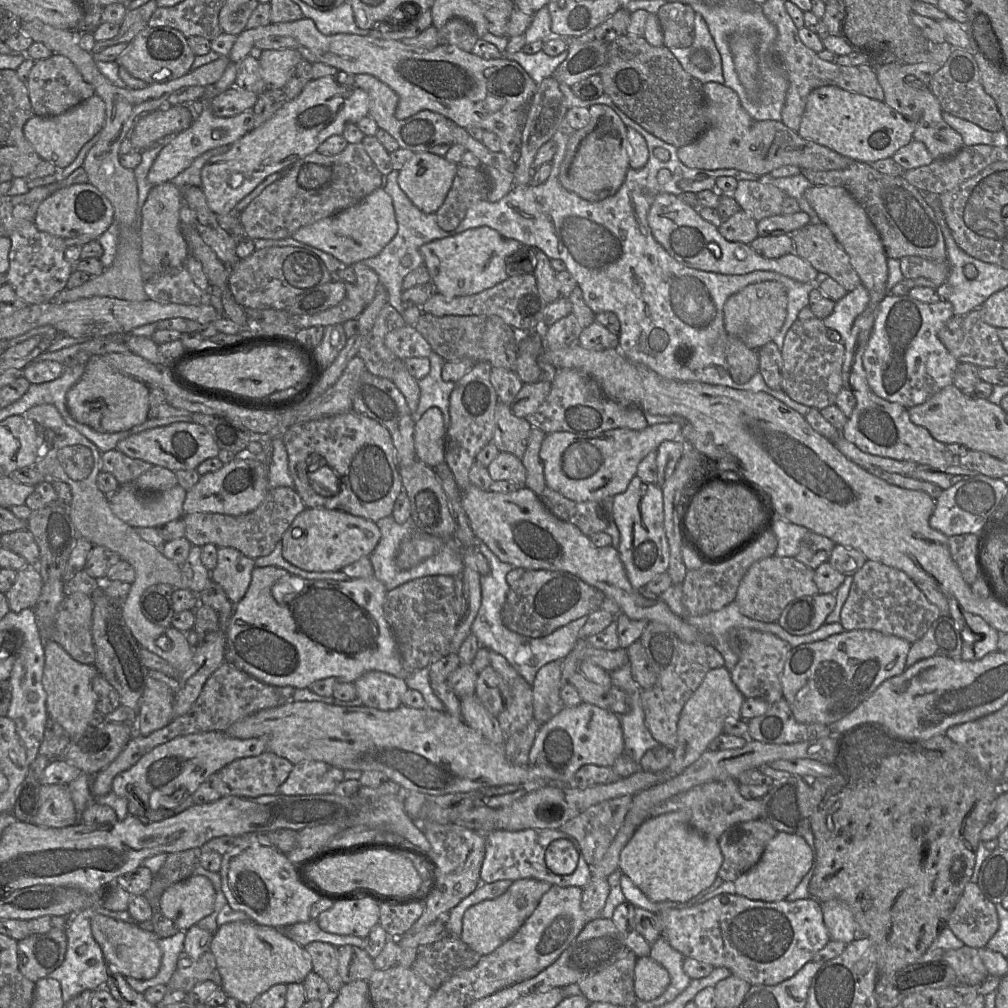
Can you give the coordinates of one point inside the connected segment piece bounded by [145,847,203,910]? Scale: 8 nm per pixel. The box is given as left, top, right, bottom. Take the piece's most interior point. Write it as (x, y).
(179, 866)

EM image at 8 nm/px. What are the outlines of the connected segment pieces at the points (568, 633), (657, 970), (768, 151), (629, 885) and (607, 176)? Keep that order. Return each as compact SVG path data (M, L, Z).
M478 540L477 550L487 559L490 573L480 576L481 605L473 621L471 632L476 636L480 646L505 657L517 673L532 685L541 667L552 661L562 661L570 653L580 638L580 629L586 623L588 616L580 617L540 638L526 637L509 630L501 620L501 610L510 589L506 575L513 566L502 562L481 540Z
M650 956L637 958L634 991L637 999L652 1001L662 995L670 984L667 970Z
M716 82L703 84L705 131L692 143L678 148L679 160L701 170L736 169L763 176L782 166L797 166L814 171L842 170L853 161L837 152L800 137L781 121L754 120L742 107L737 94Z
M621 874L621 878L620 878L620 886L626 901L631 903L635 908L643 908L656 915L659 915L663 910L666 910L666 909L685 909L685 908L691 907L697 904L700 898L714 891L722 884L723 884L722 879L720 879L719 877L716 877L714 882L708 888L702 890L698 895L696 895L695 897L687 901L653 902L649 900L644 895L644 893L626 875Z
M607 105L589 107L589 123L569 137L565 157L560 165L559 182L581 198L597 202L613 196L625 180L630 168L630 148L627 126Z

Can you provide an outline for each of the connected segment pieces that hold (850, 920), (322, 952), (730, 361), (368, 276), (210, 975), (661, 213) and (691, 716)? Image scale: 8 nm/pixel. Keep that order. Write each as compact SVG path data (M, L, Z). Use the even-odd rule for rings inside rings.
M831 899L821 903L823 921L831 940L849 944L858 937L858 928L852 912L840 900Z
M314 941L304 948L311 957L313 971L328 983L331 990L339 991L344 982L338 972L337 947L327 942Z
M728 335L726 349L727 370L737 384L746 383L759 370L758 351L750 349L741 340Z
M362 261L352 264L356 274L356 282L345 283L346 294L336 306L313 315L292 315L293 322L299 329L313 326L329 326L357 319L373 301L379 284L377 273Z
M211 950L198 959L183 951L179 955L176 970L166 986L188 993L195 985L204 981L212 981L219 987L222 986L221 974Z
M658 194L650 206L647 219L655 240L675 260L689 268L724 275L772 271L801 283L815 281L818 276L818 271L795 252L768 259L756 253L748 244L726 240L716 226L698 214L697 208L689 206L673 194Z
M725 666L714 668L705 675L680 713L673 760L665 770L666 780L681 774L707 751L710 742L723 733L723 727L726 723L741 719L740 710L744 700L744 696L733 683L730 671Z

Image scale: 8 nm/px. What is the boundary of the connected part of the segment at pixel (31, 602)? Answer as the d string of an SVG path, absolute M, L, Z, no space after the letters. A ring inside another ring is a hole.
M28 564L17 572L17 579L5 593L9 608L21 612L37 604L43 588L42 576L37 566Z

